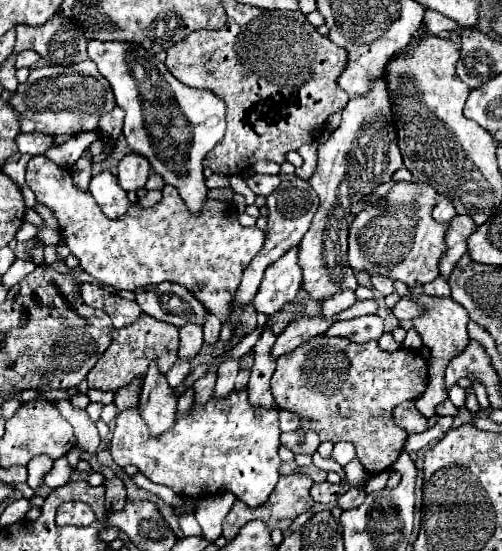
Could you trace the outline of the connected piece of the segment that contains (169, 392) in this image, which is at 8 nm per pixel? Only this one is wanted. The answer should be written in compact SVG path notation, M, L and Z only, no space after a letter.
M157 360L151 362L151 368L145 374L143 394L141 394L141 416L151 428L151 436L161 436L173 426L177 410L175 388L167 384L167 376L159 372Z

